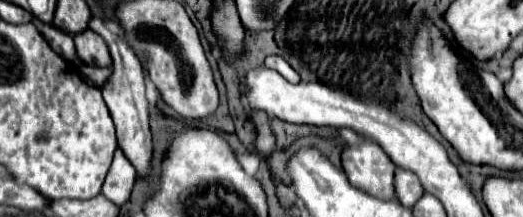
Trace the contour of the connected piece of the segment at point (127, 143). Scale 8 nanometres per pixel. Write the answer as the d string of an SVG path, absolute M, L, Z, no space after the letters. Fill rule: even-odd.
M92 17L89 21L89 29L95 31L97 35L101 35L111 51L113 57L113 75L111 75L111 83L107 83L107 87L103 87L103 99L109 107L109 113L113 117L115 129L117 129L117 141L119 141L119 149L127 155L127 159L133 163L133 167L137 169L139 175L147 175L149 173L149 161L151 161L151 153L153 153L153 145L151 145L151 131L149 131L149 109L147 109L147 99L145 99L145 77L143 77L143 69L141 69L141 61L135 55L135 51L125 45L119 37L115 37L111 33L109 24L104 18Z

